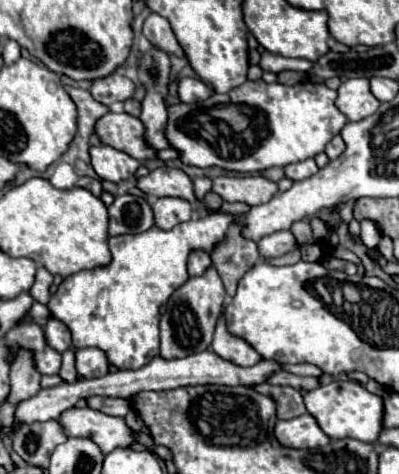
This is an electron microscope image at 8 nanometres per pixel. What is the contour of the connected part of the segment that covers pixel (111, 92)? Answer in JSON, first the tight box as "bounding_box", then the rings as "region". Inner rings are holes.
{"bounding_box":[92,73,136,105],"region":[[[112,73],[110,77],[104,77],[102,81],[94,81],[92,83],[92,97],[102,103],[102,105],[112,105],[114,101],[126,101],[134,95],[136,85],[118,73]]]}

